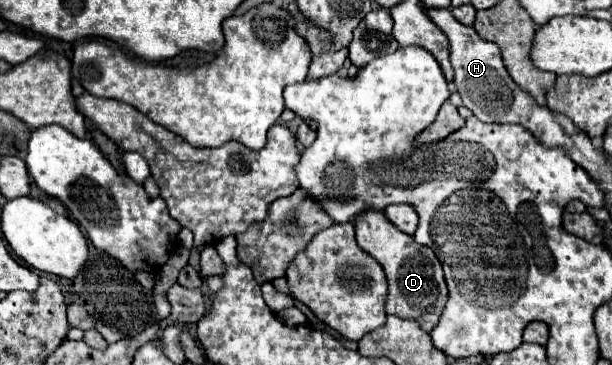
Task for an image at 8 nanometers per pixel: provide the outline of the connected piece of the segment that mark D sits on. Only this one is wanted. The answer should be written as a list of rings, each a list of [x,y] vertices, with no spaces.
[[[365,210],[355,216],[355,238],[357,244],[369,252],[385,270],[389,280],[389,294],[387,294],[387,314],[395,314],[399,318],[417,320],[425,332],[431,332],[439,316],[445,308],[447,300],[447,286],[441,270],[441,262],[437,260],[435,252],[427,246],[419,246],[413,236],[403,234],[397,230],[389,218],[385,218],[383,210]]]

